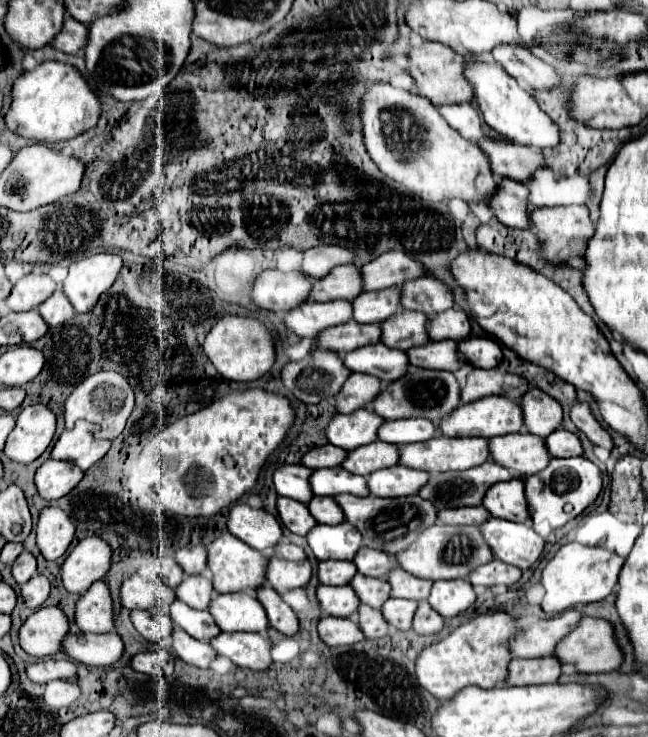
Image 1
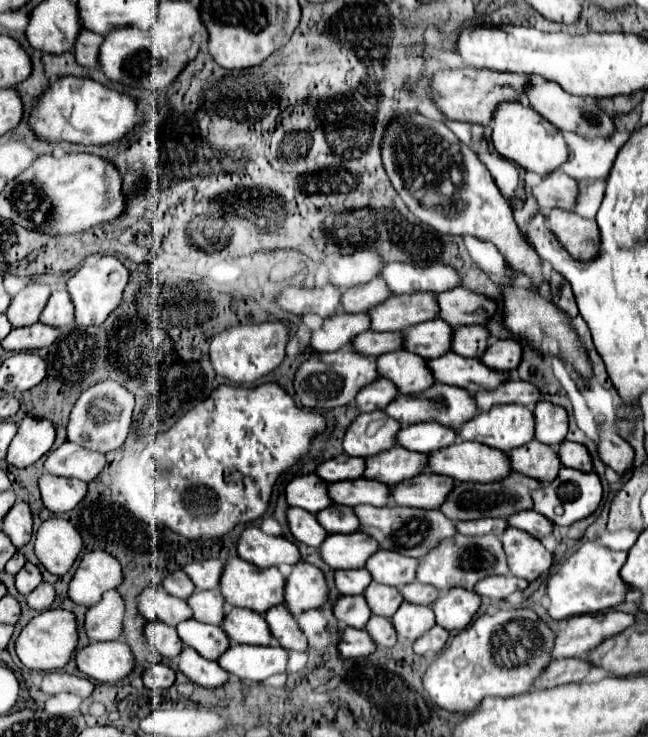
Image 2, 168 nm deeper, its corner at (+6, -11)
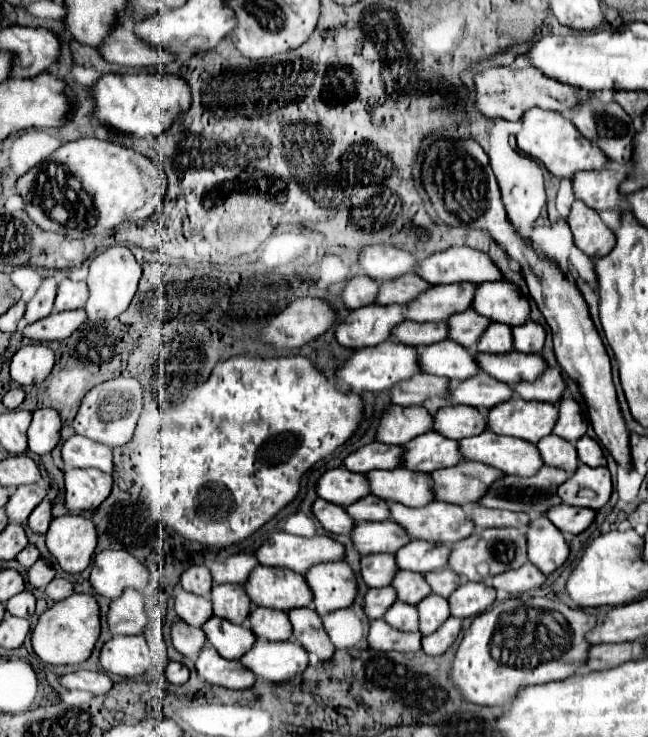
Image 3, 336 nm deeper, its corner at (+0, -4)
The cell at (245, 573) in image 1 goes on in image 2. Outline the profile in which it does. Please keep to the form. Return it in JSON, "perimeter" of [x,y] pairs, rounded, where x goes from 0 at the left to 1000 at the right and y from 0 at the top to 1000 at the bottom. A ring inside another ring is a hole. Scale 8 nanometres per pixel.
{"perimeter":[[[356,757],[341,782],[341,803],[350,820],[384,825],[400,833],[412,830],[412,825],[421,825],[424,820],[437,820],[437,792],[440,782],[427,771],[397,771],[372,757]]]}

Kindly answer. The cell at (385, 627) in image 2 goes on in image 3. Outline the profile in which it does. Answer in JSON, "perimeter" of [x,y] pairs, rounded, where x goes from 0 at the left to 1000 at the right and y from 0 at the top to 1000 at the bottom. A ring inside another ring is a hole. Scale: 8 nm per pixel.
{"perimeter":[[[610,815],[603,826],[591,834],[591,840],[613,856],[644,856],[644,829],[637,821],[625,821]]]}

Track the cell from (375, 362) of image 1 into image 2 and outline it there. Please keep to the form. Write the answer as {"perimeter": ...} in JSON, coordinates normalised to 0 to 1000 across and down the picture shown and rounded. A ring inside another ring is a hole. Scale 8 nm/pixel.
{"perimeter":[[[625,475],[585,483],[582,502],[591,513],[606,516],[619,535],[653,532],[653,526],[662,526],[671,518],[671,510],[659,505],[659,488]]]}

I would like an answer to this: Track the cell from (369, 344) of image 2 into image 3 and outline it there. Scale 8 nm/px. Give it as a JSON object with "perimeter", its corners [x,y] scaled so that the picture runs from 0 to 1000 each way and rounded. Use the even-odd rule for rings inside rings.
{"perimeter":[[[622,436],[603,446],[603,457],[622,468],[665,468],[687,460],[687,438],[634,438]]]}

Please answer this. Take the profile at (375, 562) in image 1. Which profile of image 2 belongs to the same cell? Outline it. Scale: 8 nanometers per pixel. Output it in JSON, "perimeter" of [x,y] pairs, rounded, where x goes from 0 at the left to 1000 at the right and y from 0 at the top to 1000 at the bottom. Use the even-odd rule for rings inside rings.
{"perimeter":[[[579,749],[566,760],[566,773],[573,776],[579,790],[597,792],[597,795],[625,795],[640,787],[640,771],[647,768],[647,760],[631,754],[616,754],[616,749]]]}

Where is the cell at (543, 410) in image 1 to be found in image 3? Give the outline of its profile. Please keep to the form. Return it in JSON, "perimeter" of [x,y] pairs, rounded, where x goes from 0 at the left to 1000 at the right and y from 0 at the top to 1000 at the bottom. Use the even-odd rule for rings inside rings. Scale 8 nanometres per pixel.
{"perimeter":[[[869,539],[863,541],[860,555],[863,555],[863,566],[856,571],[853,588],[869,593],[872,598],[890,598],[894,593],[900,593],[906,585],[906,571],[894,547],[881,539]]]}

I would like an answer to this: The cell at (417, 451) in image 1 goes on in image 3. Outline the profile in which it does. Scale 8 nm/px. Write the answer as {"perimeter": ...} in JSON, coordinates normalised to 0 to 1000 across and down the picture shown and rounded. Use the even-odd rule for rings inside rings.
{"perimeter":[[[755,585],[711,596],[708,612],[721,626],[758,631],[779,645],[819,647],[819,642],[826,642],[838,631],[826,604],[792,593],[767,593]]]}

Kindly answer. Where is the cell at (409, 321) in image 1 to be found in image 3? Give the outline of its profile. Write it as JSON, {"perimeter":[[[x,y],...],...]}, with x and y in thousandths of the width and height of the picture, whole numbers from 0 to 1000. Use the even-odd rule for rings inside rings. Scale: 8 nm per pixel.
{"perimeter":[[[721,419],[715,425],[696,427],[687,438],[690,438],[690,460],[730,476],[730,468],[736,465],[742,446],[748,446],[748,441],[755,441],[758,436],[748,436],[748,430],[736,430],[736,425]]]}

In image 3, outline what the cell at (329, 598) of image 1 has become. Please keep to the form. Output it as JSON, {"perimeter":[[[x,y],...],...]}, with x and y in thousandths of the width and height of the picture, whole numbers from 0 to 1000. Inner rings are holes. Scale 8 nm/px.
{"perimeter":[[[588,796],[588,799],[569,799],[563,805],[563,834],[569,840],[588,840],[594,829],[613,815],[613,807],[606,805],[606,796]]]}

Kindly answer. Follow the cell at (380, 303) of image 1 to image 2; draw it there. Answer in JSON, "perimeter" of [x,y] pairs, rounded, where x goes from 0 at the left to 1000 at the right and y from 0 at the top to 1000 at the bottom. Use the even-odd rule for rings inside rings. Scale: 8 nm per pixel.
{"perimeter":[[[671,396],[603,402],[597,410],[569,421],[573,445],[582,450],[616,450],[631,442],[668,434],[677,429],[671,418]]]}

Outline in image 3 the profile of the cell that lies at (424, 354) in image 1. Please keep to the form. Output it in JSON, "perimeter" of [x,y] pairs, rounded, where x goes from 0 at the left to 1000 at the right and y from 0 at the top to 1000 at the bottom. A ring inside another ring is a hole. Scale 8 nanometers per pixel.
{"perimeter":[[[798,476],[773,482],[730,479],[730,487],[745,506],[782,522],[795,522],[798,517],[823,517],[823,512],[841,501],[841,490],[832,482],[810,482]]]}

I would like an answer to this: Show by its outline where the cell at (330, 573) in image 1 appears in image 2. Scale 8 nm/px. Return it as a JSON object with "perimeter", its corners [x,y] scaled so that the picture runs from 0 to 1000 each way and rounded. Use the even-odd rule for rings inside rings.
{"perimeter":[[[566,771],[557,773],[520,773],[517,790],[526,806],[560,806],[563,798],[573,792],[573,779]]]}

